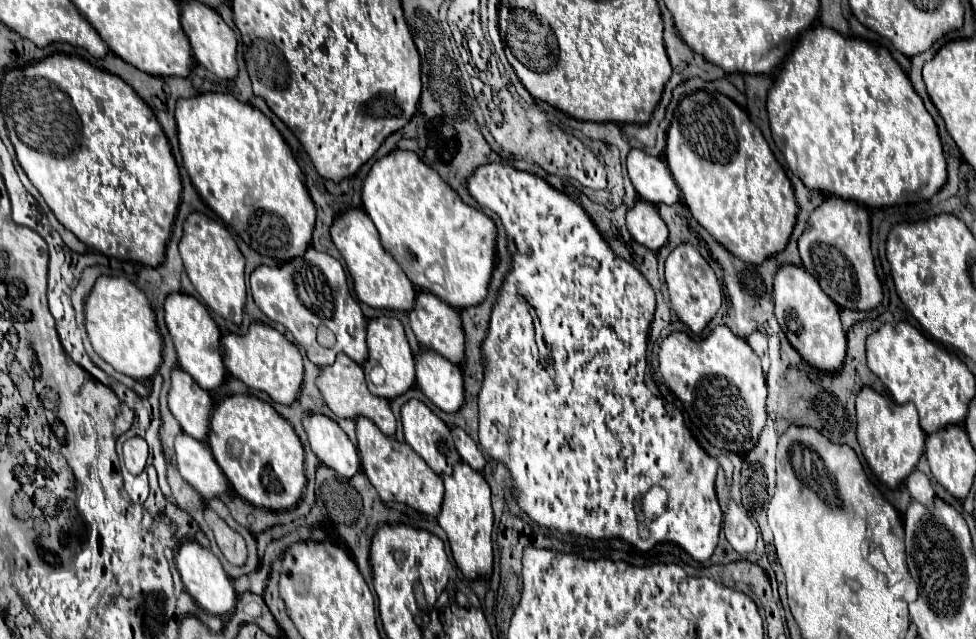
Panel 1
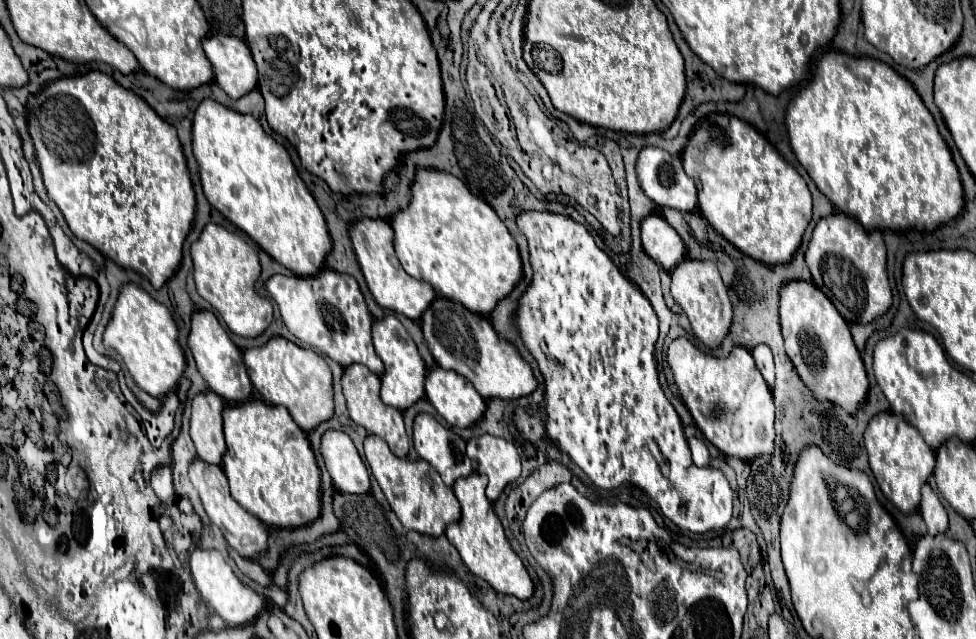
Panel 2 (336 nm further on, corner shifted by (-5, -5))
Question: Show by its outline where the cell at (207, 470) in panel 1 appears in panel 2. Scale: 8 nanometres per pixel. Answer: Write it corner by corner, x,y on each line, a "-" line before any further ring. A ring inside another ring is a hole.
196,459
188,469
188,477
190,477
192,485
196,487
196,491
200,493
202,505
204,505
210,521
222,531
228,545
236,553
240,553
240,557
256,559
258,555
262,555
268,549
268,529
266,529
266,525
260,519
256,519
254,515
250,515
244,507
240,507
240,503
236,503
236,499
230,495
226,473
222,471
220,465
208,465
208,463

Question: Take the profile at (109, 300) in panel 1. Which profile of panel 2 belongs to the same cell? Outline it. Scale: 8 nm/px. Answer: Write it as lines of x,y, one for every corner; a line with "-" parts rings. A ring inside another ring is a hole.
126,283
120,289
112,319
104,331
104,343
122,357
136,385
156,399
174,391
186,369
184,353
178,345
178,329
170,311
136,283

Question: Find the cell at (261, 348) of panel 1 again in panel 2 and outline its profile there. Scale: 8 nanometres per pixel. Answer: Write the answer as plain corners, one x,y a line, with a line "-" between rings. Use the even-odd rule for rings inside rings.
272,337
266,345
246,349
244,363
254,389
272,405
282,405
290,411
294,421
304,429
312,431
322,421
334,415
334,391
332,391
332,371
324,357
312,349
294,345
284,337

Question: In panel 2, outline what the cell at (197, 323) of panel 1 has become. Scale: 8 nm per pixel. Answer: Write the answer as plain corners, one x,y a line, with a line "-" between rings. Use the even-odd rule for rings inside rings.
196,311
192,317
192,331
188,337
190,351
196,359
198,371
208,383
208,387
220,395
226,401
246,401
252,393
252,381
246,373
244,361
242,361
242,351
230,341
228,333
222,329
214,313
210,311

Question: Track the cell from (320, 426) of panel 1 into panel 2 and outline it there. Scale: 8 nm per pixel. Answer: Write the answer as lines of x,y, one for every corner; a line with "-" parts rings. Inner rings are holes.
326,431
320,449
338,491
358,495
370,491
368,469
362,463
352,439
344,431

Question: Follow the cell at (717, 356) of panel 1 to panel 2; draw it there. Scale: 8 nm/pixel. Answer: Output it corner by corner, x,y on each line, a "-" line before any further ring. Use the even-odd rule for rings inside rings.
678,337
668,347
668,363
682,401
692,413
704,437
724,455
742,461
770,455
774,451
774,403
772,393
748,349
734,347
728,357
712,357
694,347
686,337

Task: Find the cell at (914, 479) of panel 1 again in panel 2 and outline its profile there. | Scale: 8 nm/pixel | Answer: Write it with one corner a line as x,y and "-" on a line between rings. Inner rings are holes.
930,485
922,487
922,503
920,503
920,515
926,521
928,535
938,535
948,531
948,515
944,505
940,503
938,495
930,489

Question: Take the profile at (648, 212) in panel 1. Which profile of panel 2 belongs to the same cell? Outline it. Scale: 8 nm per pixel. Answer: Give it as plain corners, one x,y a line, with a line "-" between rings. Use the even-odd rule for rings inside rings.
654,213
642,219
642,247
664,271
672,271
686,253
676,229
672,229
664,217

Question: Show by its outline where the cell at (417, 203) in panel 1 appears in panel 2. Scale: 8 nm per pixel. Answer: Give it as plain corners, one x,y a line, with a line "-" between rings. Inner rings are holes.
418,169
412,183
412,201
406,209
398,211
390,225
394,229
394,247
404,271
416,279
424,279
434,285
434,289
452,301
462,303
472,313
490,315
500,299
504,299
522,277
522,261
518,245
510,231
504,227
500,217
492,211
488,203
468,193
460,185
460,179
444,171

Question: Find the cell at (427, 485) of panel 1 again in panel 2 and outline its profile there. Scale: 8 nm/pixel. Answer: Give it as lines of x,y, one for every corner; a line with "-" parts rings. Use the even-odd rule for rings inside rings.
368,435
364,441
364,457
370,465
372,475
376,477
378,485
382,487
392,511
396,513
396,517
400,519
400,523
406,529
430,535
430,537
440,537
444,535
444,529
448,523
456,523
460,521
462,513
460,513
460,505
456,495
452,493
450,487
446,487
438,475
438,471
418,459
418,461
408,461
408,459
400,459
396,457
386,441
382,441
376,435

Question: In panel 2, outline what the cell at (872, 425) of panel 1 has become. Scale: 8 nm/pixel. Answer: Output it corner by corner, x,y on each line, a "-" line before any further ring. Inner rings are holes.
878,413
864,431
864,445
868,451
870,469
882,489
882,493
902,511
912,513
920,505
920,487
934,471
934,451
924,443
924,437
916,427
906,423
896,413

